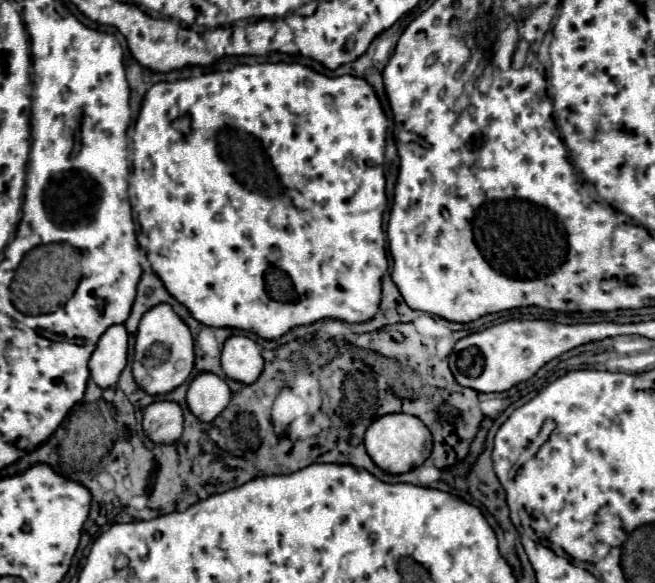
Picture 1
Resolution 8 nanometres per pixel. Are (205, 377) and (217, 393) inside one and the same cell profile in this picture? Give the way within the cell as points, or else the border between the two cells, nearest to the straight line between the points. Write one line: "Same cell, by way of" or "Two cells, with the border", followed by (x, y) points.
Same cell, by way of (209, 385)

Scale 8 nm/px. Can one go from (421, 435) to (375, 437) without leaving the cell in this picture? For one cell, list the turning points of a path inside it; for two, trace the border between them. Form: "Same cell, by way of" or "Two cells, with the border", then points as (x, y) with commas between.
Same cell, by way of (398, 435)

